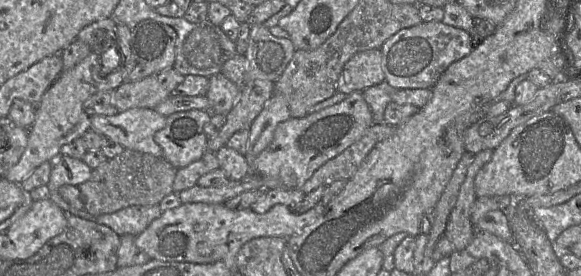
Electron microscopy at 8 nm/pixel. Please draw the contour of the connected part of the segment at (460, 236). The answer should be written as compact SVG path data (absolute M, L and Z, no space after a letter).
M487 149L474 155L447 222L445 236L457 251L465 249L474 238L476 228L471 222L471 208L477 198L475 179L481 168L491 160L493 151Z

